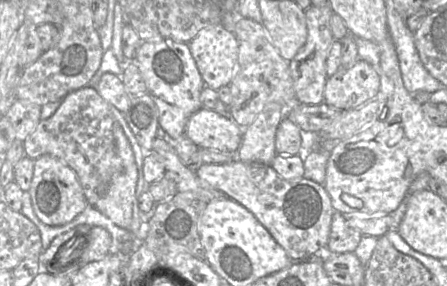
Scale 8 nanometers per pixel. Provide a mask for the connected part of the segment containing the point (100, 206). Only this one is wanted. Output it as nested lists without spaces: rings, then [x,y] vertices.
[[[116,120],[114,137],[121,158],[120,170],[114,174],[108,190],[95,204],[95,208],[118,227],[129,229],[132,222],[138,169],[131,144]]]

